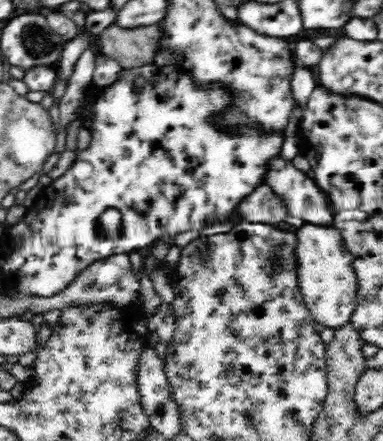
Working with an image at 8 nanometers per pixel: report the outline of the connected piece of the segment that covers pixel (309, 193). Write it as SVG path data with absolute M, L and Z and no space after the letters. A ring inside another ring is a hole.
M281 156L272 160L270 169L272 170L270 170L265 183L284 199L289 216L296 216L296 218L300 218L308 224L324 226L325 228L333 227L335 210L331 206L326 193L317 186L316 181L309 173L297 170L291 161L287 161Z

